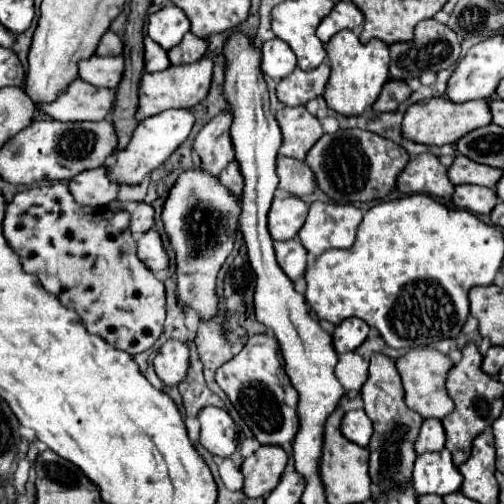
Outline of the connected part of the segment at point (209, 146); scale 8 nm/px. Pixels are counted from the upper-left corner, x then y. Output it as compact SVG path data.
M225 110L217 114L211 122L207 122L207 126L195 138L193 148L199 156L199 162L211 174L219 174L235 158L229 132L231 124L233 124L233 114Z

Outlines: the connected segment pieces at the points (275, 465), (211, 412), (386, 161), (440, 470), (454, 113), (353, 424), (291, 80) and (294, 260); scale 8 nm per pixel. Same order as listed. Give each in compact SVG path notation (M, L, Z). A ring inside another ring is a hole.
M259 446L259 450L243 460L245 486L243 492L249 498L267 496L279 482L287 464L287 452L281 446Z
M207 406L197 414L201 422L199 442L215 456L229 458L237 448L237 426L233 418L215 406Z
M351 128L325 134L315 148L311 148L305 162L313 170L317 186L335 202L371 202L379 198L383 200L395 190L397 178L409 160L411 156L405 152L405 148L393 140L367 130Z
M449 450L427 452L417 456L413 468L413 488L417 494L437 494L447 496L459 492L463 476L453 464Z
M429 98L421 100L417 104L411 104L403 118L403 136L415 142L423 142L429 146L443 146L443 144L453 144L459 140L459 136L465 136L467 132L491 124L491 108L489 108L491 98L485 100L473 100L473 102L463 102L455 104L449 98Z
M351 410L351 412L345 412L345 416L343 416L341 432L345 438L349 438L351 442L365 448L373 434L373 424L363 410Z
M321 64L319 68L309 70L309 72L295 68L289 76L285 76L277 84L279 102L283 102L285 106L299 106L321 96L325 82L329 78L329 72L331 68L327 64Z
M275 240L275 256L281 270L291 278L297 280L305 272L307 266L307 250L297 240Z

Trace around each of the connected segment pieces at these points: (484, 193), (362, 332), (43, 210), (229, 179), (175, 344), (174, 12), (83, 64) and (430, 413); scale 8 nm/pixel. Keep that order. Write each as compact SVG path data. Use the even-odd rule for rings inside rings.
M463 184L455 188L453 202L457 208L469 210L473 214L489 214L497 206L497 192L487 186Z
M347 318L347 320L343 320L335 328L335 332L333 332L333 346L335 346L337 354L351 352L351 350L359 348L365 342L367 334L369 334L369 324L365 320Z
M65 182L33 186L17 192L7 204L3 220L3 236L13 252L19 256L21 266L27 274L35 274L41 286L55 294L59 302L79 312L87 332L101 336L107 344L117 350L129 352L131 356L151 348L163 332L165 320L165 288L151 270L137 258L135 240L127 228L127 212L111 212L101 208L83 208L71 200Z
M233 160L221 174L219 174L219 180L231 188L231 192L235 192L237 196L243 192L243 176L241 176L241 170L239 170L239 164L237 160Z
M167 340L155 360L153 360L153 366L155 366L155 372L157 376L169 384L169 386L175 386L179 384L179 380L183 380L183 376L187 374L187 368L189 368L189 348L187 344L179 342L179 340Z
M167 4L165 8L149 16L147 34L153 42L157 42L165 50L177 46L187 32L189 32L187 16L183 16L183 12L173 4Z
M91 56L79 62L79 78L101 88L117 88L123 56Z
M413 348L405 356L397 358L395 364L397 364L397 372L403 380L405 402L411 410L419 412L423 418L443 418L453 410L453 402L445 390L445 378L447 378L449 368L453 366L453 362L445 354L441 354L437 350L427 350L427 348Z

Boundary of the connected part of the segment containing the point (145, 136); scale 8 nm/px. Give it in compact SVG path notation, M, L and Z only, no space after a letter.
M167 110L163 114L145 118L139 122L139 126L133 132L131 142L123 150L115 150L115 164L107 166L107 176L115 184L127 184L127 186L137 186L141 184L153 170L157 170L173 152L175 148L189 136L193 128L195 118L191 116L189 110Z

